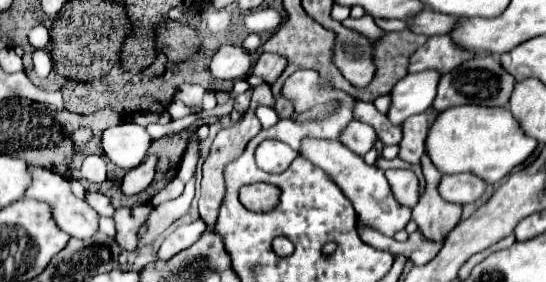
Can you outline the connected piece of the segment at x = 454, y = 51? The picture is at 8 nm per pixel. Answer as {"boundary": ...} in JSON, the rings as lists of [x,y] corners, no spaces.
{"boundary":[[[432,36],[428,42],[416,50],[410,58],[408,72],[424,72],[424,70],[436,70],[440,74],[454,70],[460,66],[460,62],[472,58],[474,54],[468,54],[466,50],[460,50],[458,46],[452,46],[450,36]]]}

